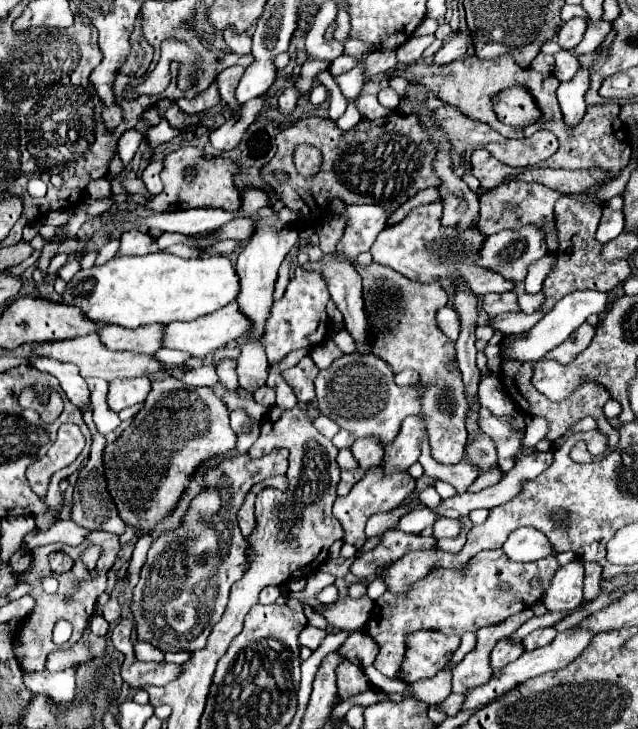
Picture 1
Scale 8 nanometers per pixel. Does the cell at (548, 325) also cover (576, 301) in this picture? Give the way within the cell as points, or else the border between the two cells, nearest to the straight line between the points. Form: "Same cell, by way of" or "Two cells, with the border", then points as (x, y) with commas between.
Same cell, by way of (563, 311)

